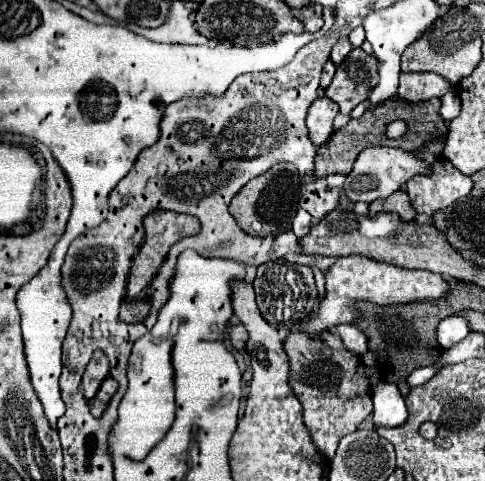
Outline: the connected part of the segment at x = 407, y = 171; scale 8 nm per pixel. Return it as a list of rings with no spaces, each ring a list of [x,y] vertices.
[[[435,140],[435,144],[429,144],[421,148],[419,152],[405,152],[399,148],[389,148],[389,146],[365,148],[357,156],[353,170],[347,174],[347,180],[343,184],[343,194],[351,202],[367,202],[367,204],[375,202],[377,198],[389,198],[395,190],[399,190],[415,174],[429,174],[429,166],[441,156],[443,146],[445,146],[443,142]]]

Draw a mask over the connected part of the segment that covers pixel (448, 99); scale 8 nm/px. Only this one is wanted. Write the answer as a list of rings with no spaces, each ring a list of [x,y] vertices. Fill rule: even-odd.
[[[451,90],[451,92],[447,92],[443,98],[441,98],[441,110],[439,110],[439,114],[443,116],[443,120],[453,120],[455,116],[459,116],[459,110],[461,110],[461,100],[459,100],[459,96],[457,96],[457,92],[455,90]]]

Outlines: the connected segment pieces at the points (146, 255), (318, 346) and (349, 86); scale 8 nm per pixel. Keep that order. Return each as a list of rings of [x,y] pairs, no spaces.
[[[153,210],[153,212],[149,212],[149,216],[143,220],[143,226],[145,226],[145,240],[143,240],[143,246],[139,248],[137,256],[133,258],[133,266],[131,266],[129,278],[127,278],[127,296],[125,296],[125,300],[135,300],[145,290],[145,286],[151,282],[151,278],[157,274],[161,262],[165,260],[169,248],[177,240],[181,240],[185,236],[195,236],[201,230],[199,218],[179,214],[179,212],[171,212],[171,210]]]
[[[291,332],[285,338],[283,348],[291,364],[289,384],[303,406],[305,426],[309,428],[319,454],[331,460],[339,440],[355,432],[357,426],[373,412],[363,360],[345,350],[341,338],[333,332],[323,332],[319,340],[311,340],[307,332]]]
[[[353,48],[349,56],[337,66],[333,84],[327,86],[325,96],[339,104],[341,114],[351,110],[367,98],[367,92],[377,84],[377,60],[361,48]]]

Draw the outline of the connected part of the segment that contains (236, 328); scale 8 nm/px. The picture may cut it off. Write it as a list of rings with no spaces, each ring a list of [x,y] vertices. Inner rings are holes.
[[[229,324],[229,326],[227,326],[227,334],[229,334],[231,344],[233,344],[237,350],[243,350],[243,348],[245,348],[247,330],[245,330],[243,324]]]

